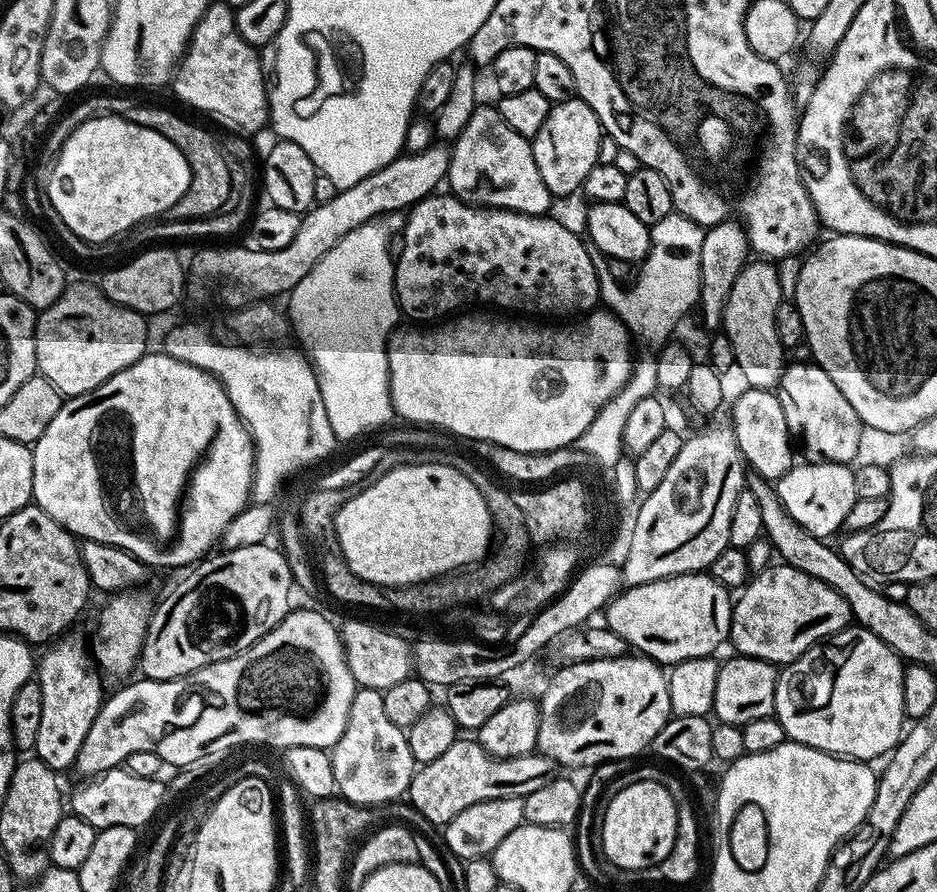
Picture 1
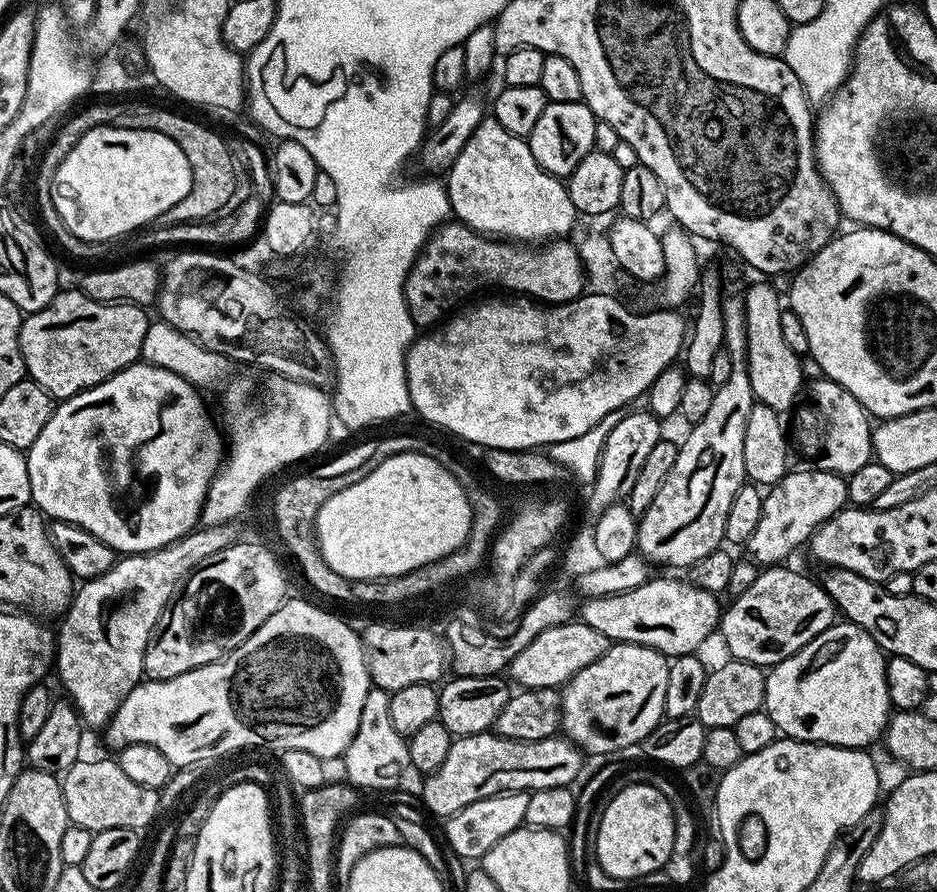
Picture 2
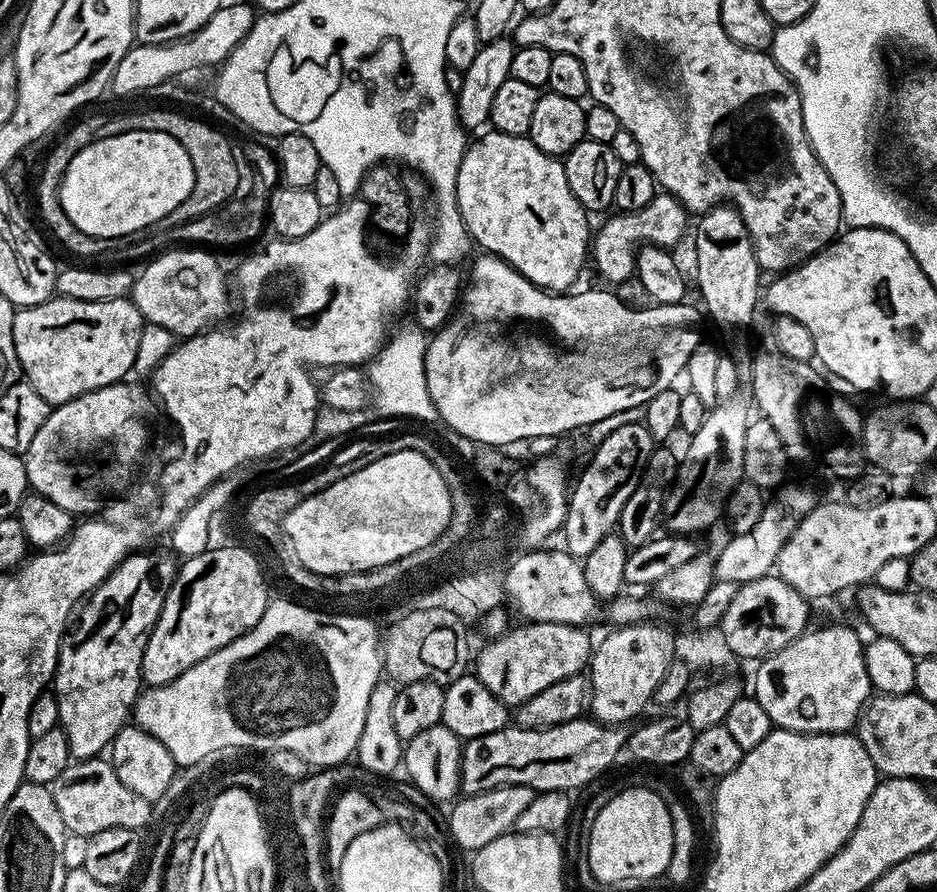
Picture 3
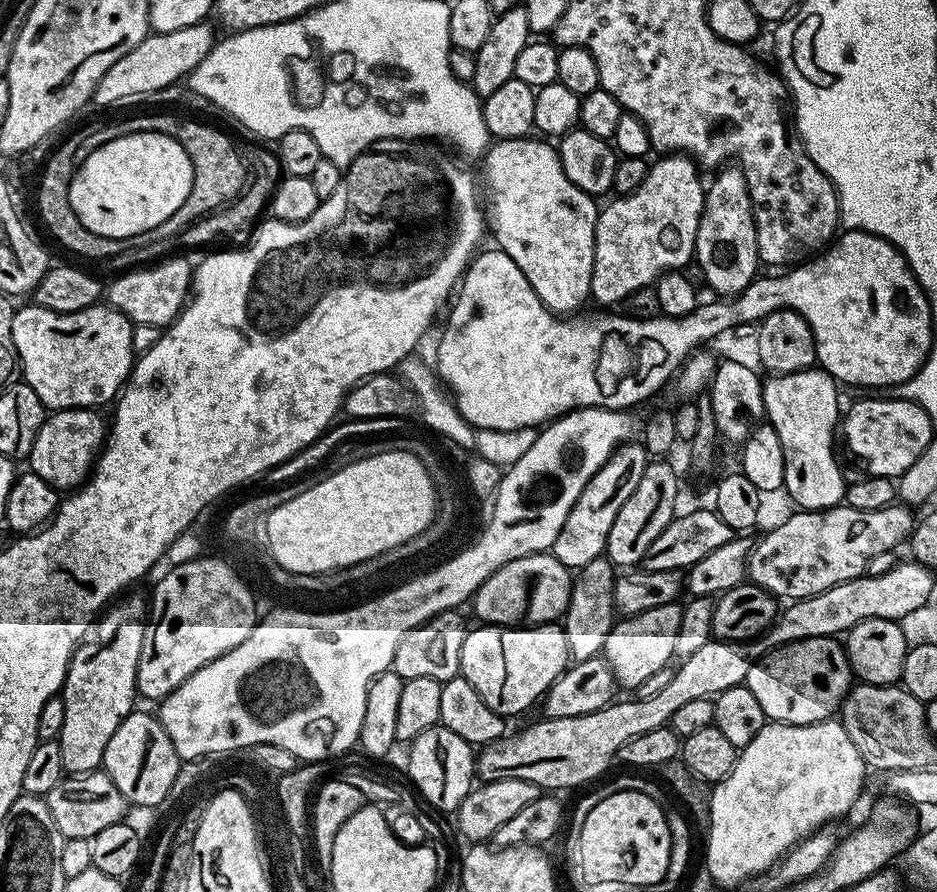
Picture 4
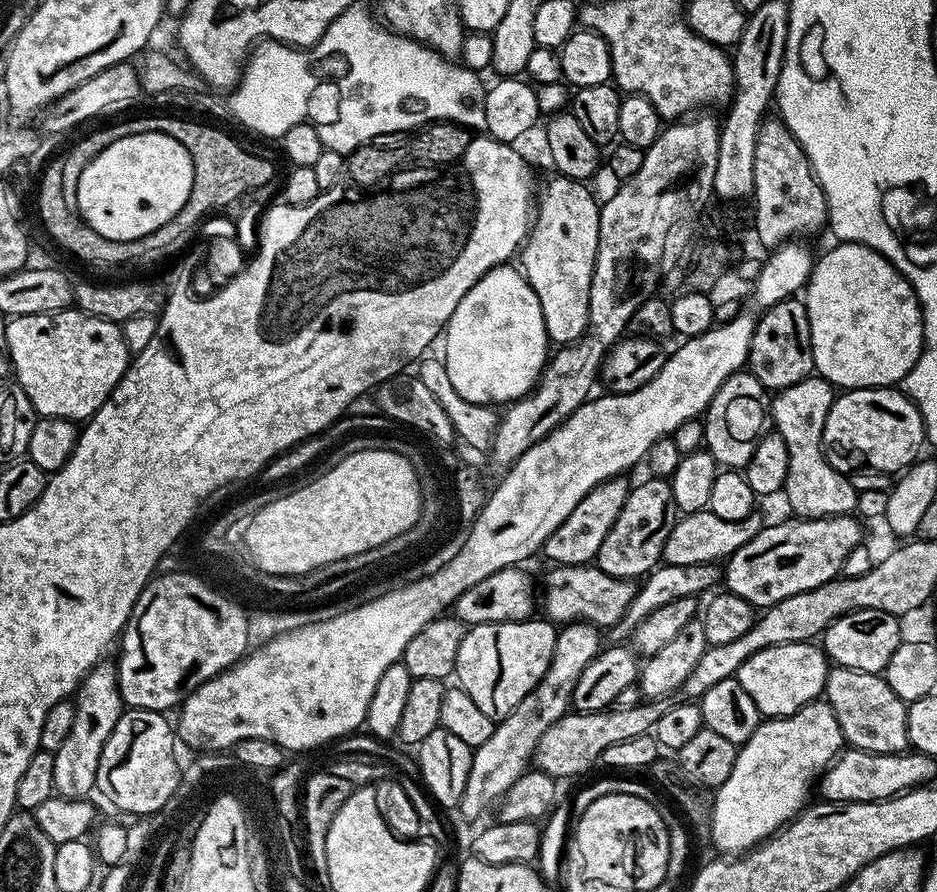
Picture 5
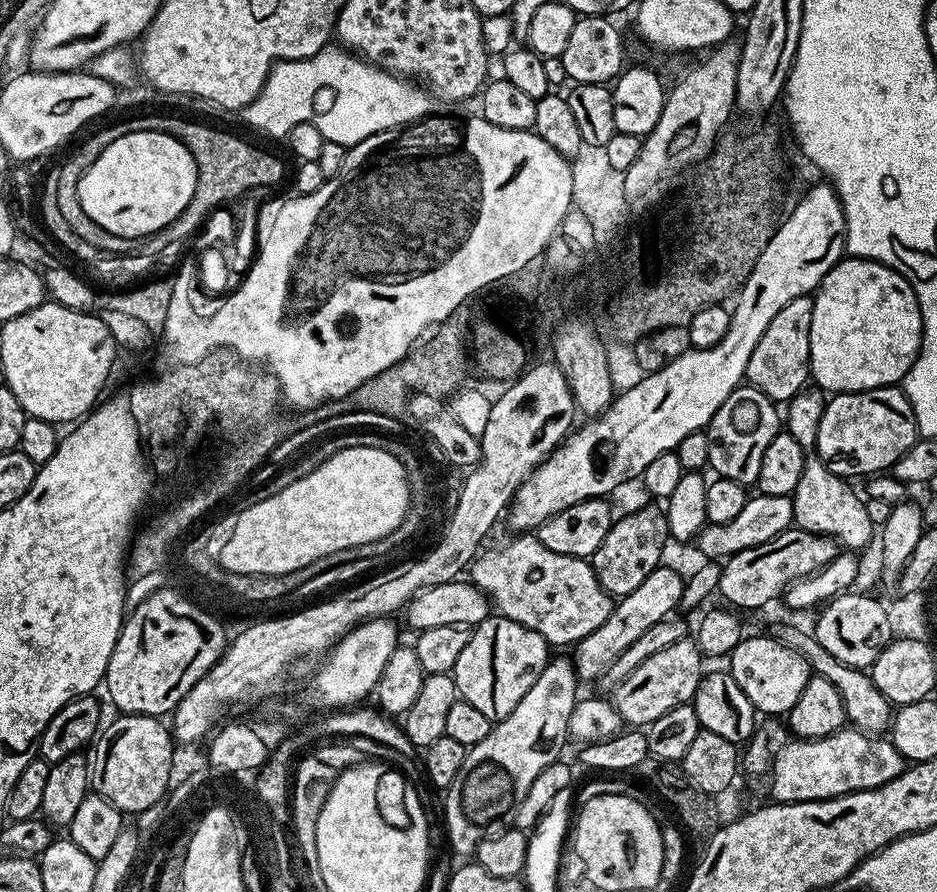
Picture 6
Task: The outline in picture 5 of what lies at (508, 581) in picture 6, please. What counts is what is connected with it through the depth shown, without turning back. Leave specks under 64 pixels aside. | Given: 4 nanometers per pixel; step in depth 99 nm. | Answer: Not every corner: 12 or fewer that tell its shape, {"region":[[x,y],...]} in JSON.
{"region":[[587,564],[549,567],[542,612],[611,629],[638,584]]}

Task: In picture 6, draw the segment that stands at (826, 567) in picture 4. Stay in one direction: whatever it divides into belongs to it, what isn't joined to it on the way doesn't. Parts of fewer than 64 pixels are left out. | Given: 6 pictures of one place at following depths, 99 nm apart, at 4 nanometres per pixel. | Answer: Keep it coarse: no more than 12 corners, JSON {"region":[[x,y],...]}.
{"region":[[795,526],[727,557],[719,595],[736,610],[779,601],[837,553]]}

